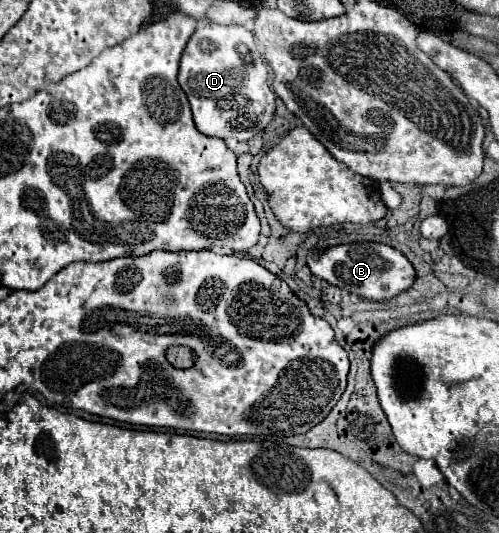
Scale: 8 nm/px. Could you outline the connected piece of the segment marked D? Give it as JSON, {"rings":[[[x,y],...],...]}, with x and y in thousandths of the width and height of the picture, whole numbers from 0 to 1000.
{"rings":[[[421,39],[401,47],[365,99],[357,156],[385,197],[393,242],[417,257],[469,257],[473,265],[501,265],[509,253],[525,250],[553,216],[553,174],[537,159],[537,122],[509,81],[505,58],[493,51],[433,47]]]}

